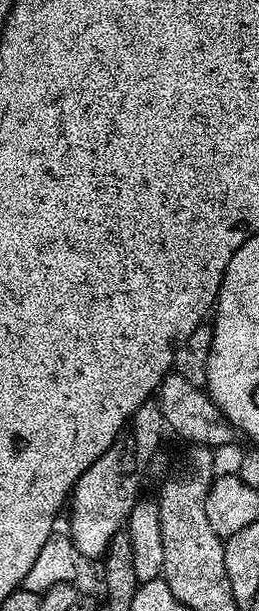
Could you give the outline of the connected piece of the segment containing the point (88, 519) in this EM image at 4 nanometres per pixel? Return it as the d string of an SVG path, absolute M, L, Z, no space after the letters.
M146 402L135 410L117 441L77 480L67 508L67 531L77 548L78 557L104 557L111 538L126 527L131 510L142 495L141 479L153 460L153 451L161 444L161 435L166 432L167 425L158 405Z

